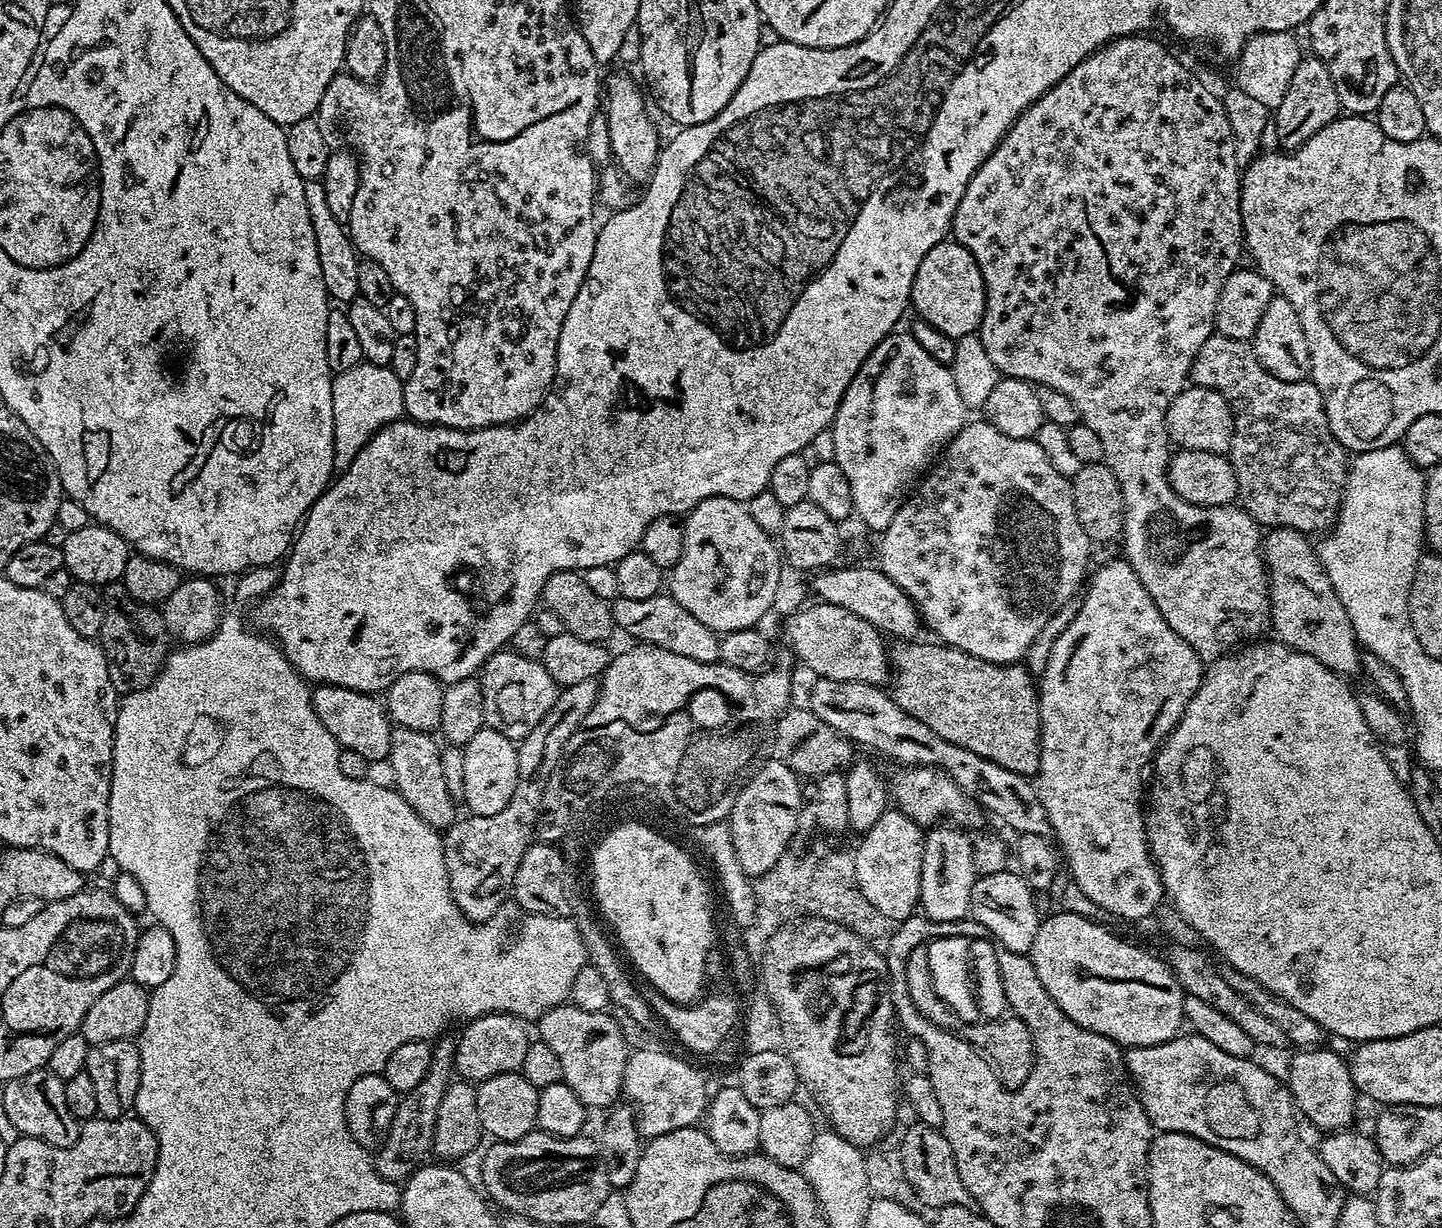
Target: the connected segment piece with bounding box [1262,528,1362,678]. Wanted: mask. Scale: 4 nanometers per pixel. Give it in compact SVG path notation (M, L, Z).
M1274 528L1263 537L1262 555L1264 566L1268 569L1268 605L1272 611L1270 617L1271 631L1276 631L1275 639L1279 643L1290 646L1302 654L1310 654L1310 658L1318 658L1322 666L1345 678L1352 678L1355 672L1361 671L1361 645L1356 639L1354 626L1350 626L1350 617L1334 594L1334 586L1330 586L1330 578L1326 578L1326 570L1320 561L1319 551L1311 544L1309 537L1293 528Z

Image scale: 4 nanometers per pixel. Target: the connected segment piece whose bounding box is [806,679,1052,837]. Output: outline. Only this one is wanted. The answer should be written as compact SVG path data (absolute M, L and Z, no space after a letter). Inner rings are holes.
M817 679L815 683L806 700L807 707L841 736L848 737L853 745L865 744L866 747L897 760L900 766L943 768L946 775L969 798L976 801L985 813L997 816L1006 827L1013 828L1013 833L1052 836L1052 827L1040 801L1039 791L1029 777L1006 770L1004 766L998 766L998 762L990 762L988 758L982 758L982 754L974 754L974 750L946 742L946 738L934 734L926 722L918 722L918 718L899 708L883 687L841 680Z

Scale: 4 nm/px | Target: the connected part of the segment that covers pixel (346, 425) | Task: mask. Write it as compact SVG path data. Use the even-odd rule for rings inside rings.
M367 362L354 366L354 370L339 373L332 381L332 397L334 398L334 462L337 469L343 470L354 462L358 450L366 446L366 442L383 424L392 424L405 415L404 381L394 374L391 367Z

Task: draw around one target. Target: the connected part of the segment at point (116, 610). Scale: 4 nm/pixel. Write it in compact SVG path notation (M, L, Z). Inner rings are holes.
M120 582L107 585L103 594L108 613L106 622L102 622L98 643L110 670L110 682L117 694L146 690L156 681L156 675L164 667L164 660L170 651L163 611L151 604L139 604L133 600Z

